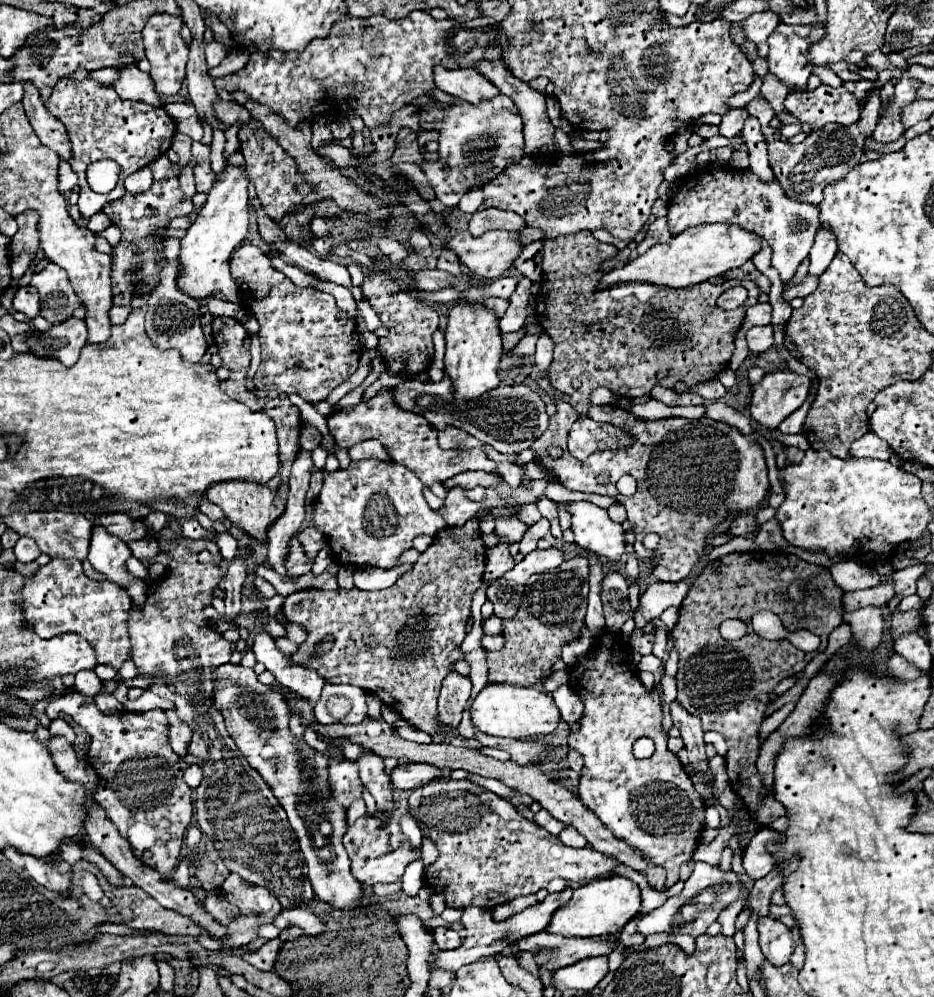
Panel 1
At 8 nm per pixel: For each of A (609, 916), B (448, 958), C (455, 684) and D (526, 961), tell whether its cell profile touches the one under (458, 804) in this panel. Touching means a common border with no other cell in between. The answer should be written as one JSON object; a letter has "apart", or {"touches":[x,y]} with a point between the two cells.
{"A":{"touches":[598,877]},"B":{"touches":[478,907]},"C":"apart","D":"apart"}

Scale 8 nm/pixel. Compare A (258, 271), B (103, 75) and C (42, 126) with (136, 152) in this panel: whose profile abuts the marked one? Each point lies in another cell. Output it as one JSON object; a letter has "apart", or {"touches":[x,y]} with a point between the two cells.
{"A":"apart","B":{"touches":[101,81]},"C":{"touches":[64,127]}}

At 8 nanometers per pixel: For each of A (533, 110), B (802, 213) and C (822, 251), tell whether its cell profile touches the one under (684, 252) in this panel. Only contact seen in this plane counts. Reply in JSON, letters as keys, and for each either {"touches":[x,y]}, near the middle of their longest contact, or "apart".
{"A":"apart","B":{"touches":[718,222]},"C":"apart"}

